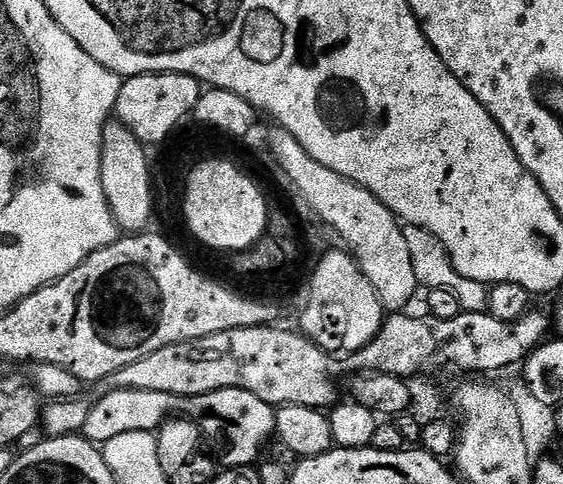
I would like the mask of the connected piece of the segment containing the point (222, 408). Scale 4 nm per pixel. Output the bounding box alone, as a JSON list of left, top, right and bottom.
[82,389,276,466]

